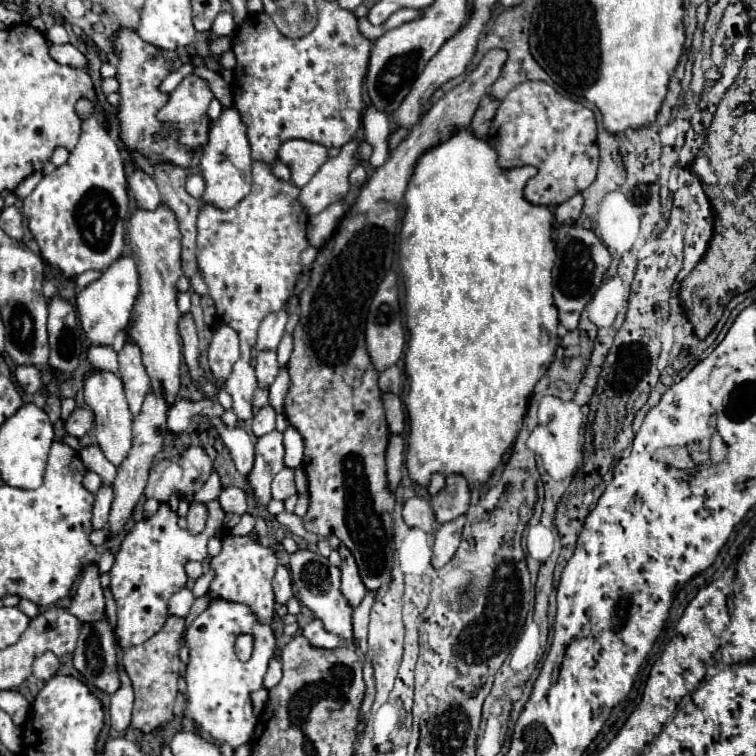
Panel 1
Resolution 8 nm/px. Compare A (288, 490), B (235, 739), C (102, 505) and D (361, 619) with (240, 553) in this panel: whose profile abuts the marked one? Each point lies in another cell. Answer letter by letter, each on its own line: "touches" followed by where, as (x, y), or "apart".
A: apart
B: touches (243, 604)
C: apart
D: apart

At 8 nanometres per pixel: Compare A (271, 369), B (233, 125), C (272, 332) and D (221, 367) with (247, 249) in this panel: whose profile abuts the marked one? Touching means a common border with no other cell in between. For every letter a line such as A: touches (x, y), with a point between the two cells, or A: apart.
A: touches (255, 375)
B: touches (240, 200)
C: touches (262, 320)
D: touches (239, 346)

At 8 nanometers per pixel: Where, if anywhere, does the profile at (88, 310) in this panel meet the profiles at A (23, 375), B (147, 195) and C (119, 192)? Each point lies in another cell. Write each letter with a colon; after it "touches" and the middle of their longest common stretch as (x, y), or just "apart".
A: apart
B: apart
C: touches (111, 261)

